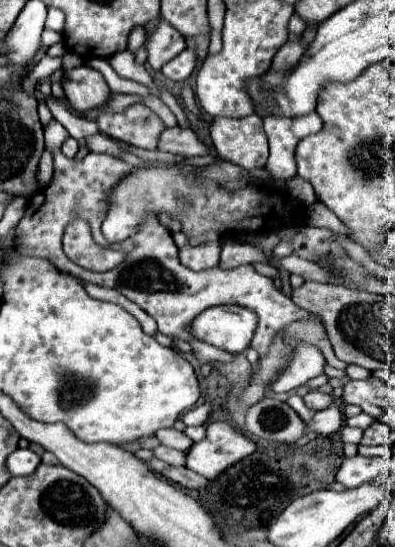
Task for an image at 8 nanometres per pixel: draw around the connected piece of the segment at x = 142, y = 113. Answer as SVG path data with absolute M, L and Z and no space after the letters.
M142 103L130 105L120 113L102 111L96 123L100 133L142 149L156 149L158 135L164 131L162 121Z

